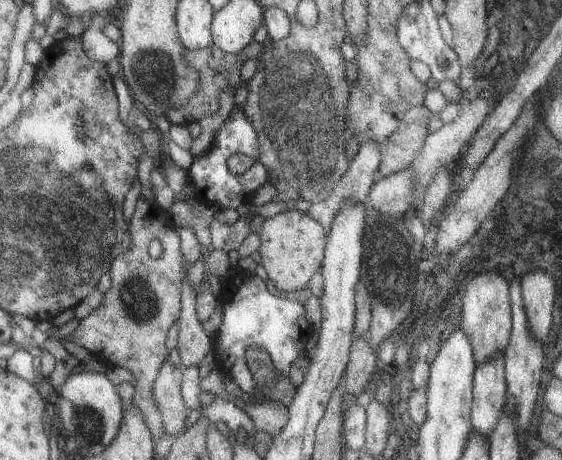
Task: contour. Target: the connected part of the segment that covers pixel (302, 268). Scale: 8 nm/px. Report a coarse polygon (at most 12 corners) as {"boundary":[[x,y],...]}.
{"boundary":[[296,209],[264,219],[260,265],[278,291],[320,271],[326,231]]}

